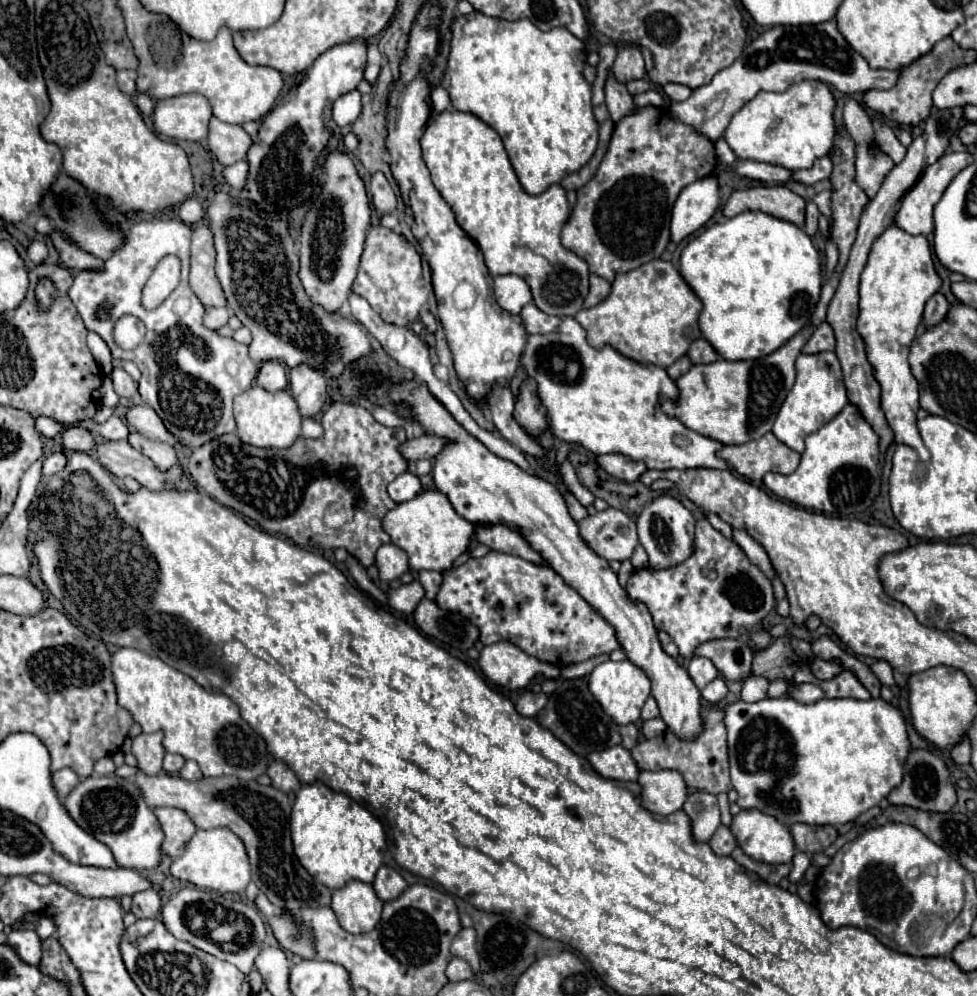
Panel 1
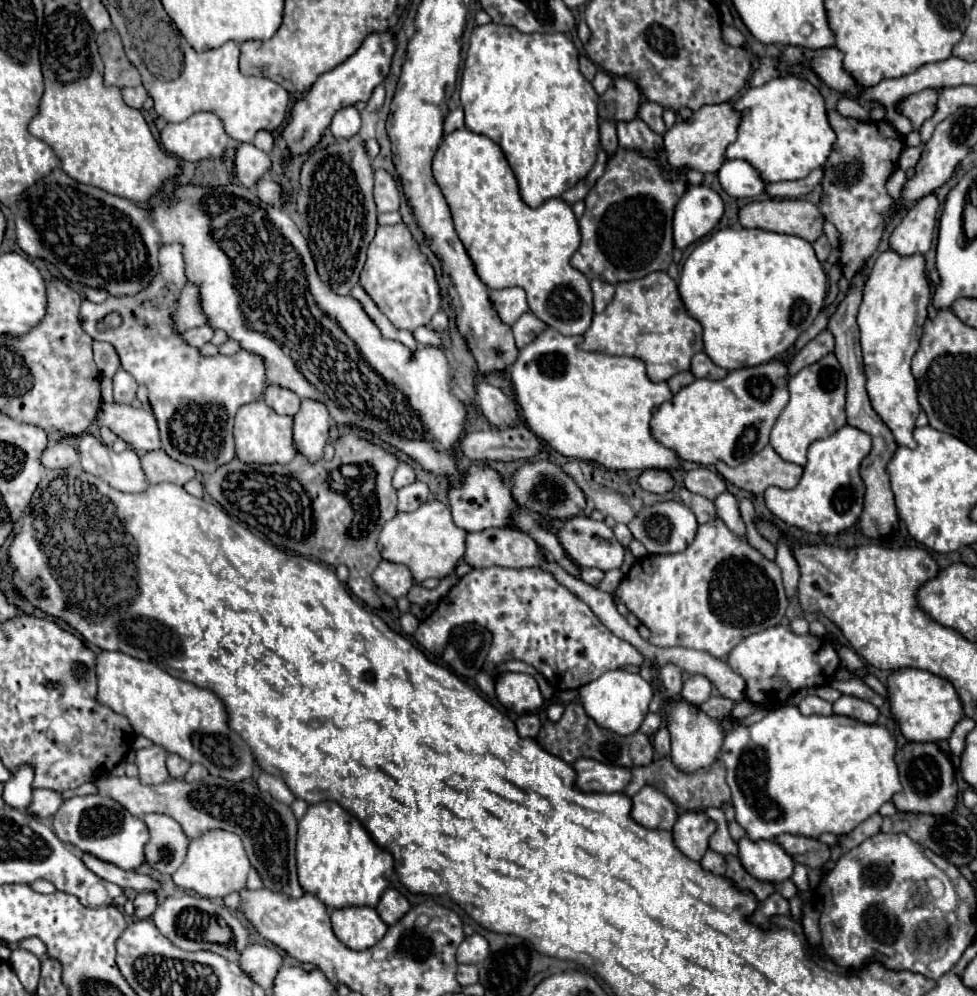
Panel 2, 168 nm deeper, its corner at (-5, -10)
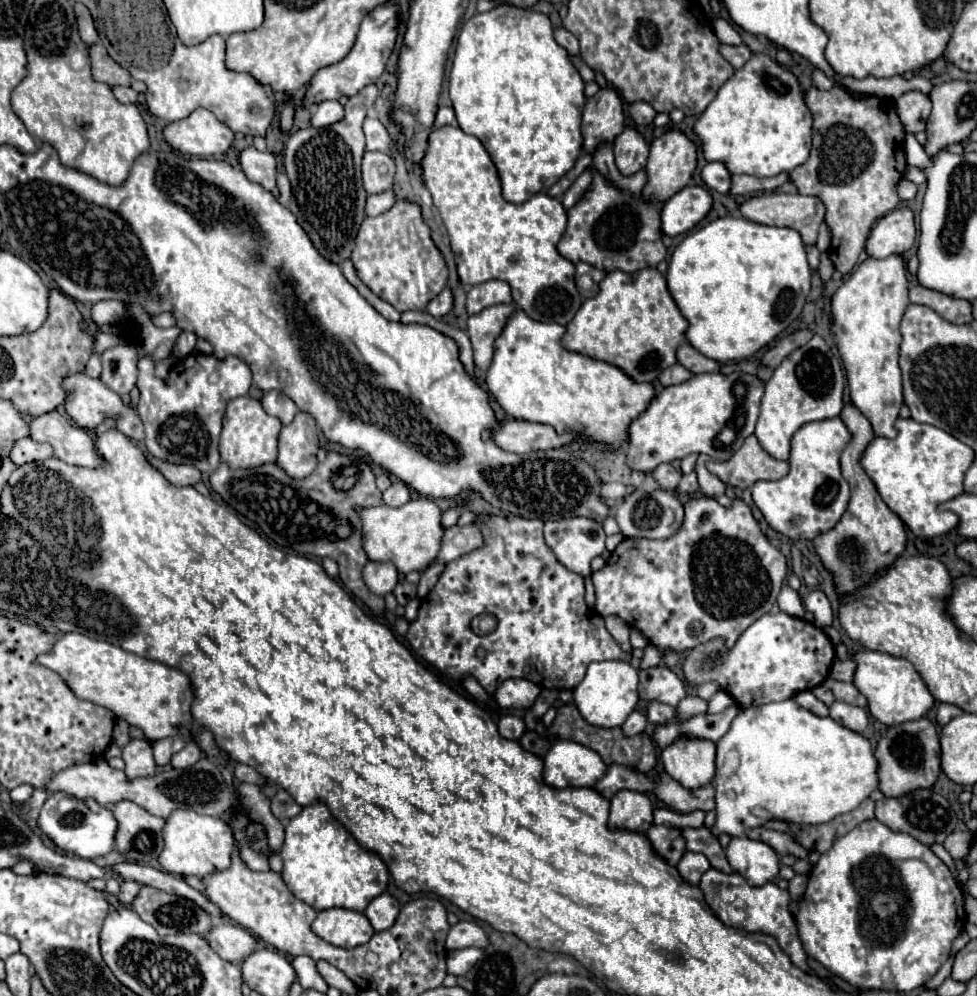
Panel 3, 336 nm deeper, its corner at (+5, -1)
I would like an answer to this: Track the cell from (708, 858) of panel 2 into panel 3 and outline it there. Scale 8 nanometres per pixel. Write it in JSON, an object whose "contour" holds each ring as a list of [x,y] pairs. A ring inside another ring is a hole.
{"contour":[[[685,853],[683,859],[681,859],[679,865],[677,865],[677,871],[679,871],[679,875],[683,877],[685,883],[697,885],[699,879],[701,879],[701,875],[703,875],[709,867],[711,867],[711,865],[709,865],[709,861],[707,861],[705,855],[701,855],[701,853]]]}

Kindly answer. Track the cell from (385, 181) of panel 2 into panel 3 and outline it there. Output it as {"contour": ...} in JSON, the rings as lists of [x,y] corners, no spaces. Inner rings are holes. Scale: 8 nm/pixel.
{"contour":[[[365,151],[363,155],[363,185],[369,195],[383,193],[393,187],[395,159],[383,151]]]}

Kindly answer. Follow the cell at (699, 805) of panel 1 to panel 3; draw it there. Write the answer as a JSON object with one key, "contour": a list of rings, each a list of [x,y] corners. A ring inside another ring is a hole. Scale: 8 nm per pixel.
{"contour":[[[653,825],[645,837],[649,839],[653,851],[657,857],[665,859],[671,867],[679,863],[679,859],[685,853],[685,841],[681,837],[681,831],[677,827],[663,827],[663,825]]]}

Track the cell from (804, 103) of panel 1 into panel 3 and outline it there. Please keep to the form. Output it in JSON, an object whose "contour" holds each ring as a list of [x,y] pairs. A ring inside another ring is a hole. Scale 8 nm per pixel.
{"contour":[[[753,53],[749,61],[735,71],[717,91],[715,99],[701,113],[693,125],[693,133],[701,139],[701,151],[707,161],[719,161],[729,167],[731,173],[745,173],[753,177],[773,177],[779,173],[789,173],[803,165],[811,149],[811,113],[803,101],[799,83],[791,71],[773,61],[765,53]]]}

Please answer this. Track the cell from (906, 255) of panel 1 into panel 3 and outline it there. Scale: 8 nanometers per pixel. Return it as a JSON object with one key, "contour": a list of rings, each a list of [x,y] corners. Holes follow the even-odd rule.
{"contour":[[[899,255],[865,259],[831,297],[831,333],[841,355],[851,403],[869,419],[875,435],[893,439],[895,421],[903,405],[899,369],[899,323],[909,305],[905,265]]]}

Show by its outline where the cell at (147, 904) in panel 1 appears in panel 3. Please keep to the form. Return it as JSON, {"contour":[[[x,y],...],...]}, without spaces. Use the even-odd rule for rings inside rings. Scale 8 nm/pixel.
{"contour":[[[121,881],[121,891],[119,891],[117,899],[119,899],[123,905],[129,905],[129,903],[137,897],[139,889],[141,889],[139,883],[133,883],[133,881]]]}

